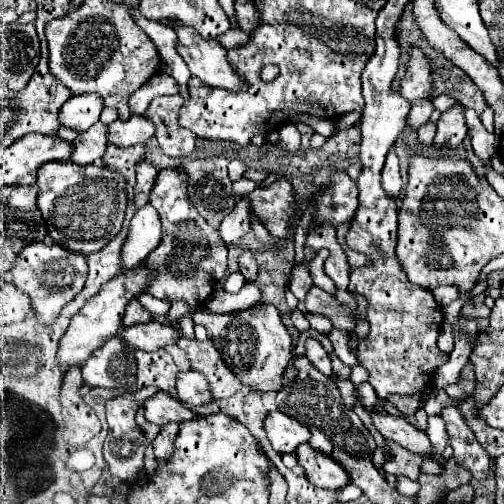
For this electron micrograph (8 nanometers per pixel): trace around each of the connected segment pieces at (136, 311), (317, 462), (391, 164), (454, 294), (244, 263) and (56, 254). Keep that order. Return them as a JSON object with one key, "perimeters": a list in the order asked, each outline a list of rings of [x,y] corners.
{"perimeters":[[[[132,300],[126,308],[126,314],[124,314],[124,320],[122,324],[124,326],[134,326],[134,324],[146,324],[152,320],[152,314],[138,302],[138,300]]],[[[300,444],[298,450],[298,464],[306,470],[306,478],[324,490],[340,490],[350,482],[348,472],[336,464],[330,456],[324,456],[324,452],[316,452],[310,448],[310,444]]],[[[394,148],[388,152],[384,170],[382,170],[382,188],[390,198],[398,198],[402,192],[402,178],[400,178],[400,166],[398,166],[398,156]]],[[[454,285],[439,286],[432,291],[432,294],[436,302],[438,302],[440,306],[444,307],[458,298],[458,289]]],[[[244,252],[240,256],[240,272],[250,272],[250,280],[256,280],[258,264],[256,264],[256,258],[252,256],[252,252]]],[[[36,242],[20,252],[18,262],[10,270],[10,274],[12,274],[12,284],[32,298],[32,308],[36,312],[36,318],[44,324],[52,324],[52,320],[58,318],[60,310],[68,302],[72,302],[74,296],[84,288],[88,264],[86,256],[70,252],[60,244]]]]}

